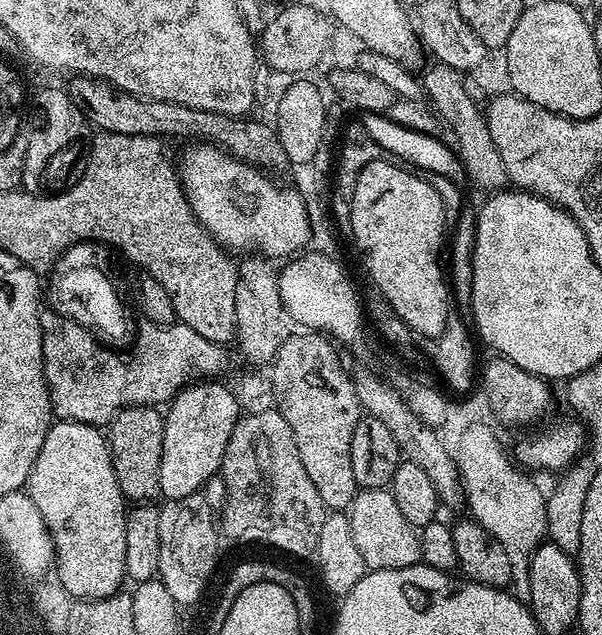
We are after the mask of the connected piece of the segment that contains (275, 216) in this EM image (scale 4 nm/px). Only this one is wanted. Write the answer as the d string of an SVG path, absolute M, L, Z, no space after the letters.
M216 144L188 145L191 146L184 151L183 158L178 158L177 161L179 180L183 183L187 202L195 217L220 245L235 255L262 255L268 259L276 259L275 257L287 259L298 254L304 248L302 245L305 243L307 245L312 240L310 217L298 188L286 189L283 185L274 185L262 168L231 156L226 149Z

